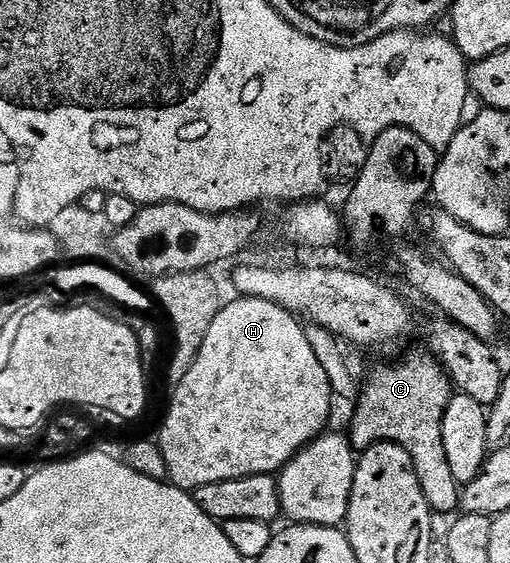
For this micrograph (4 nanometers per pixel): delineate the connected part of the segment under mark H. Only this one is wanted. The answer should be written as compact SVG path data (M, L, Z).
M234 297L231 303L229 300L218 312L216 321L212 321L212 329L208 329L208 337L204 337L204 345L200 345L200 353L196 357L196 361L188 369L184 381L177 383L173 390L174 396L170 399L170 412L167 413L166 420L162 423L162 432L156 435L157 445L164 453L164 462L168 465L169 482L182 491L191 492L196 505L200 505L200 509L204 509L204 513L208 513L208 517L218 520L221 524L236 521L237 518L248 518L250 521L264 521L273 524L274 518L282 515L278 480L274 474L281 472L282 468L306 444L323 434L327 430L326 422L330 419L332 392L328 385L328 376L324 374L324 368L316 358L316 353L312 353L312 345L308 345L305 326L291 312L285 311L283 307L272 301Z

